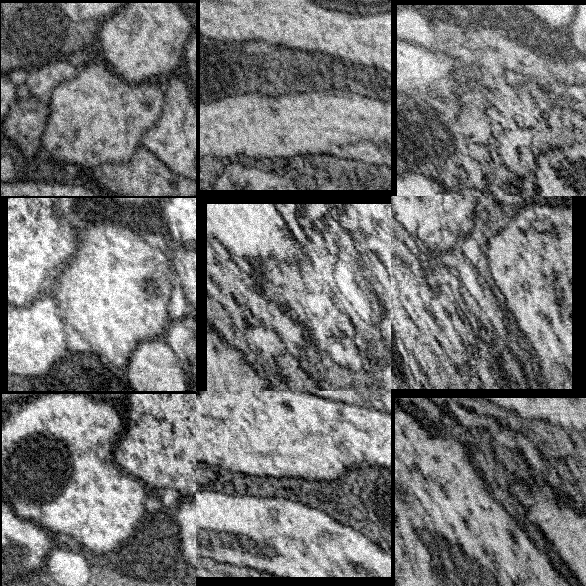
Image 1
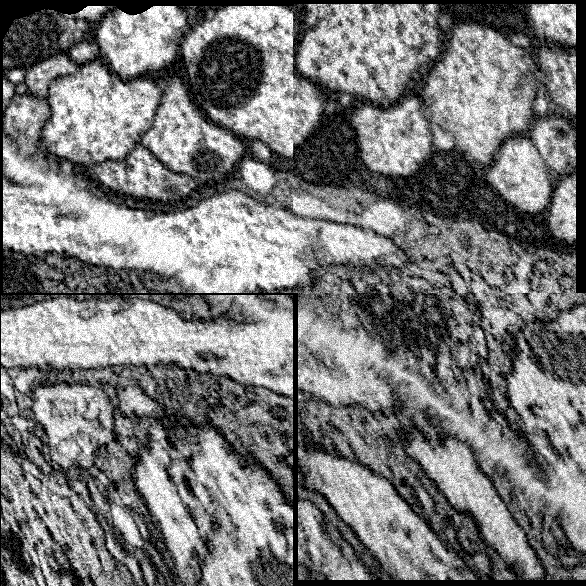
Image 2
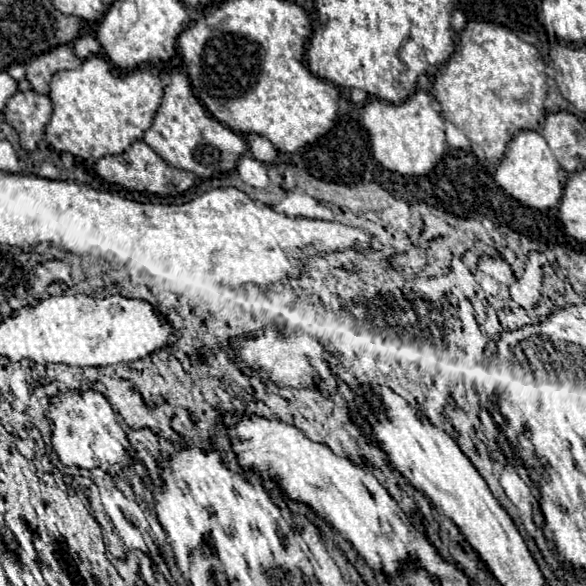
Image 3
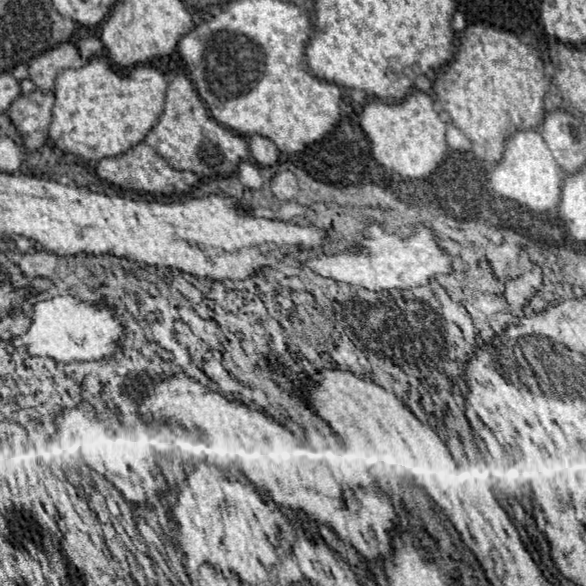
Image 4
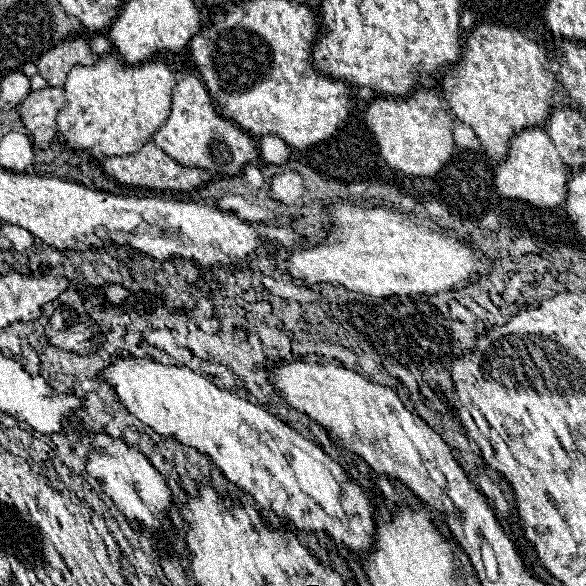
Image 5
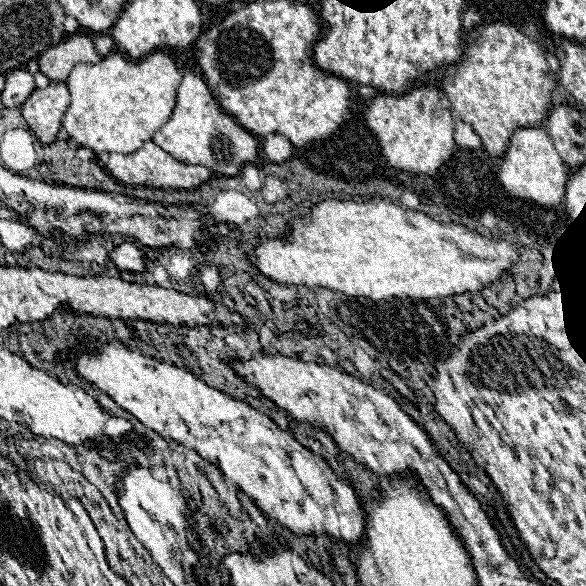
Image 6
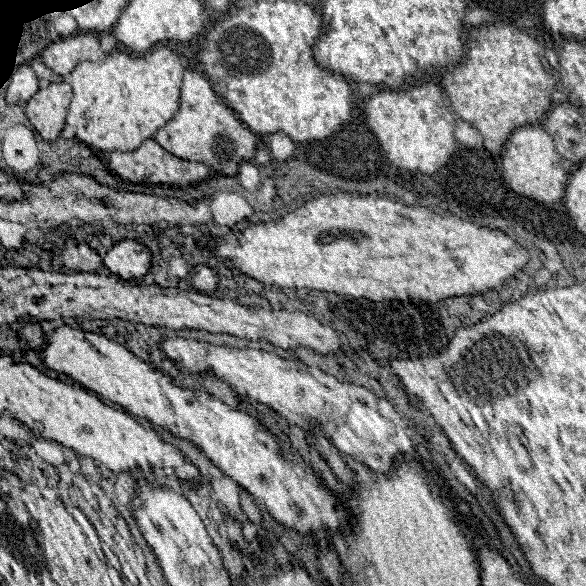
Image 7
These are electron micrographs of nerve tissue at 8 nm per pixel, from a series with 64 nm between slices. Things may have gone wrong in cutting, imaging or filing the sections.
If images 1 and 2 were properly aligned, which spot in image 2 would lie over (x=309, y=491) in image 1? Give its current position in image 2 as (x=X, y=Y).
(x=305, y=296)

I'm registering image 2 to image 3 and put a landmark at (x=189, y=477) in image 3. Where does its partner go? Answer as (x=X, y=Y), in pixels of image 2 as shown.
(x=191, y=481)

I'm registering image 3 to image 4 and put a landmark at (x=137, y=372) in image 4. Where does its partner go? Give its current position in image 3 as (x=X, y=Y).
(x=149, y=374)

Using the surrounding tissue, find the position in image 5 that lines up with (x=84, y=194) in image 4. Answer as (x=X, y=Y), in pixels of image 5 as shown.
(x=90, y=194)

